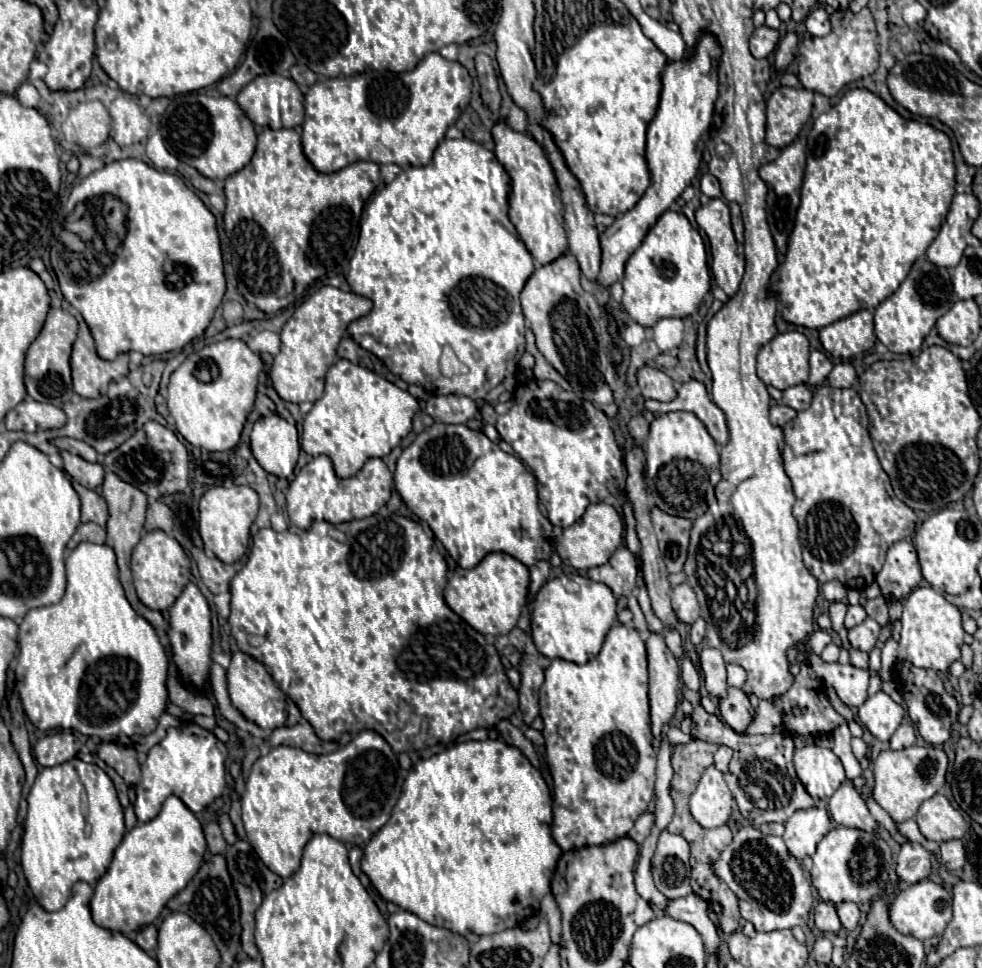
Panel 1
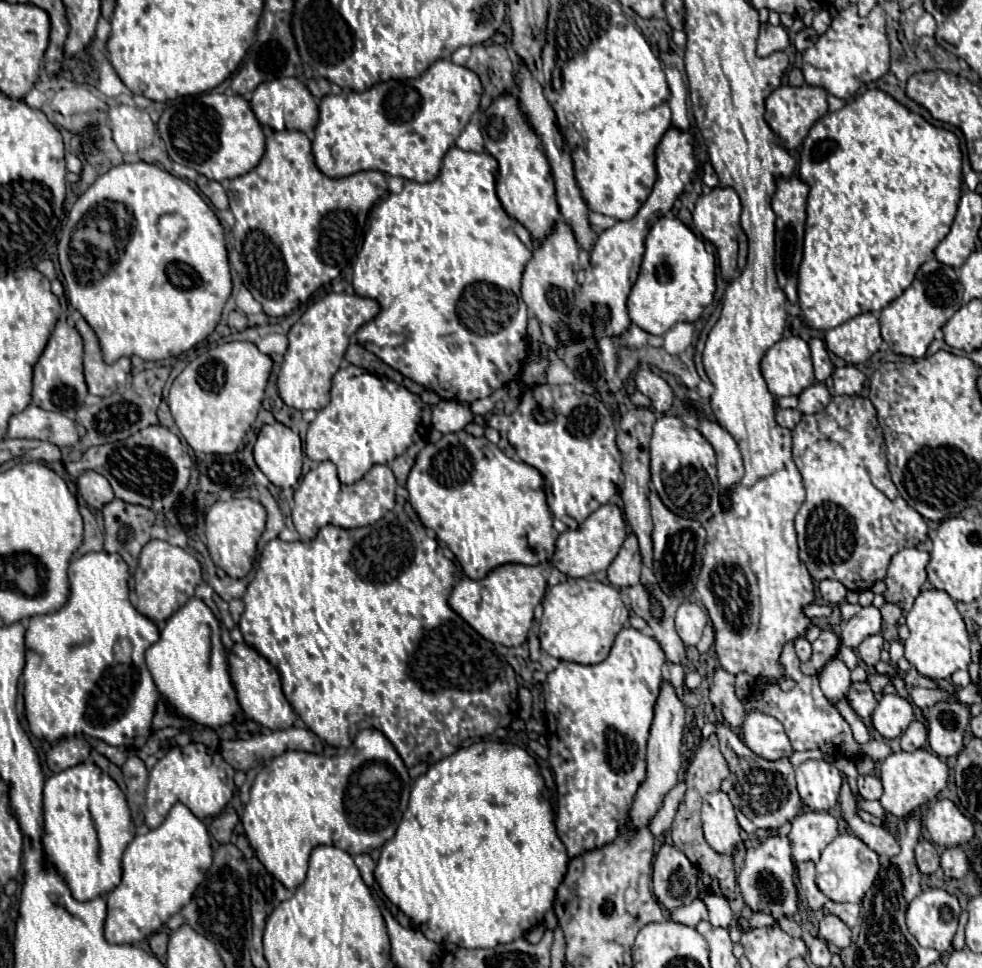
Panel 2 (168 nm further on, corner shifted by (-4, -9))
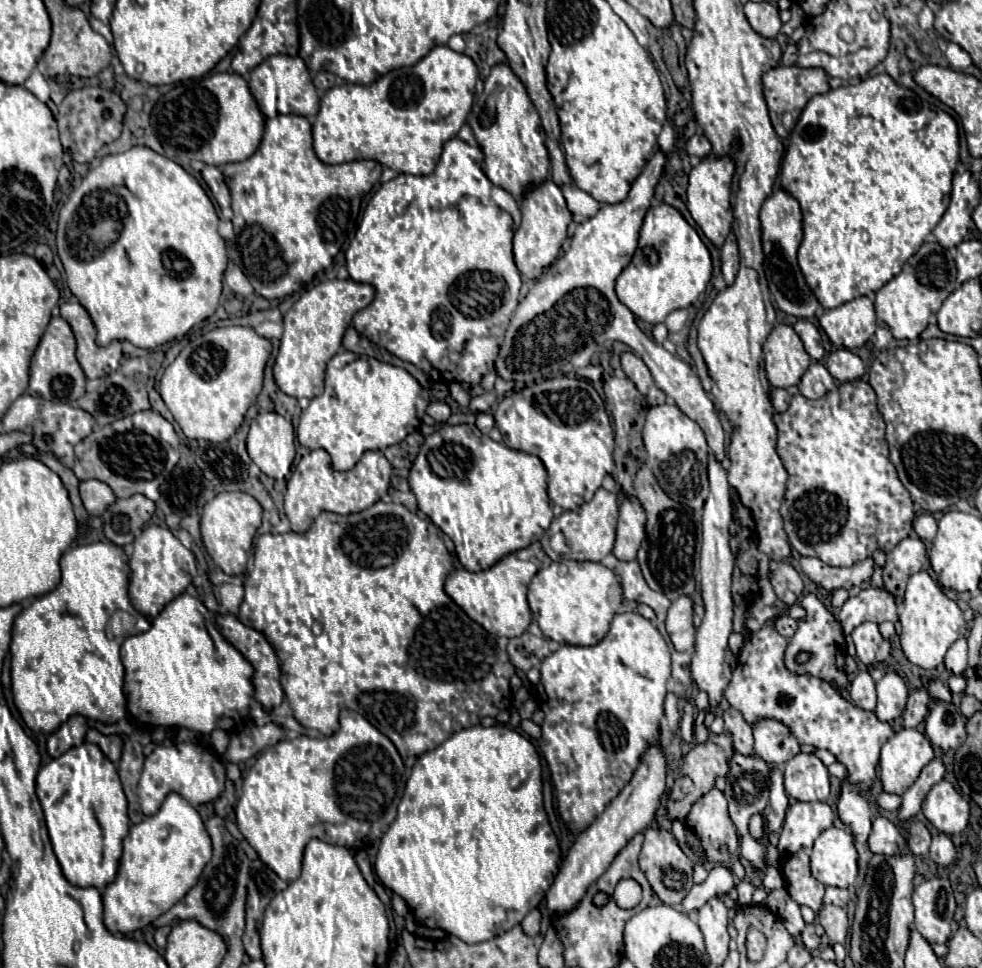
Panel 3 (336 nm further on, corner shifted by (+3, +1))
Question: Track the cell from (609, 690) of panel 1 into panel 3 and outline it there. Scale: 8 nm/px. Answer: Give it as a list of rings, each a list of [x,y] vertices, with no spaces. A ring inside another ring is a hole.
[[[617,613],[611,621],[611,629],[609,633],[593,647],[577,647],[577,645],[563,645],[561,649],[557,649],[555,653],[551,653],[543,663],[541,663],[541,681],[537,685],[537,697],[539,697],[539,707],[545,713],[545,721],[541,725],[543,729],[543,737],[539,739],[539,749],[549,765],[551,771],[551,779],[555,785],[555,797],[557,797],[557,811],[561,821],[567,825],[571,837],[577,837],[579,833],[583,833],[597,815],[603,813],[603,809],[609,805],[611,799],[617,797],[617,793],[629,783],[641,755],[645,753],[645,749],[655,741],[657,733],[659,733],[659,725],[663,719],[663,699],[667,693],[667,679],[671,675],[671,655],[669,655],[669,647],[665,643],[665,639],[661,637],[661,633],[647,621],[643,619],[639,613]]]

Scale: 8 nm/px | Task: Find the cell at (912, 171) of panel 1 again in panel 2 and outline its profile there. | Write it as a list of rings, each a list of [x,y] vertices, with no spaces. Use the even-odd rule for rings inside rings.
[[[868,89],[866,93],[858,95],[850,103],[846,103],[840,111],[828,113],[820,117],[810,133],[804,139],[802,151],[800,151],[800,167],[798,177],[810,187],[808,193],[808,219],[806,219],[804,233],[804,257],[798,271],[798,305],[804,315],[804,323],[812,329],[832,329],[842,325],[844,321],[860,315],[860,313],[878,313],[882,311],[890,301],[902,295],[904,289],[908,289],[914,281],[916,271],[922,263],[934,257],[934,249],[944,239],[944,235],[950,231],[952,219],[956,215],[956,207],[960,201],[960,189],[962,189],[962,151],[960,151],[960,139],[944,129],[930,125],[924,117],[912,113],[904,105],[900,105],[896,99],[892,99],[888,93],[880,89]]]

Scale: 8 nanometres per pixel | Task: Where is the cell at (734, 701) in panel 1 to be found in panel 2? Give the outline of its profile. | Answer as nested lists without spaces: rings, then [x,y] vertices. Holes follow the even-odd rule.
[[[750,711],[744,721],[744,743],[768,761],[790,759],[794,749],[780,721],[760,711]]]

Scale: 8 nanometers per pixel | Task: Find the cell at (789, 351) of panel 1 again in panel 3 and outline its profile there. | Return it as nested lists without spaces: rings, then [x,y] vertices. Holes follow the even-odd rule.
[[[775,325],[765,345],[765,373],[773,387],[797,385],[801,375],[811,365],[811,357],[805,353],[801,337],[791,325]]]

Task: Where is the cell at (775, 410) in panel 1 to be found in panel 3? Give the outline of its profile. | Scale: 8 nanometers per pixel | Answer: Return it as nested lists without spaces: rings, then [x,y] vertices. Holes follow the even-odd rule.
[[[773,389],[771,403],[773,403],[775,413],[785,413],[787,411],[787,405],[789,405],[789,399],[791,399],[791,395],[785,389]]]

